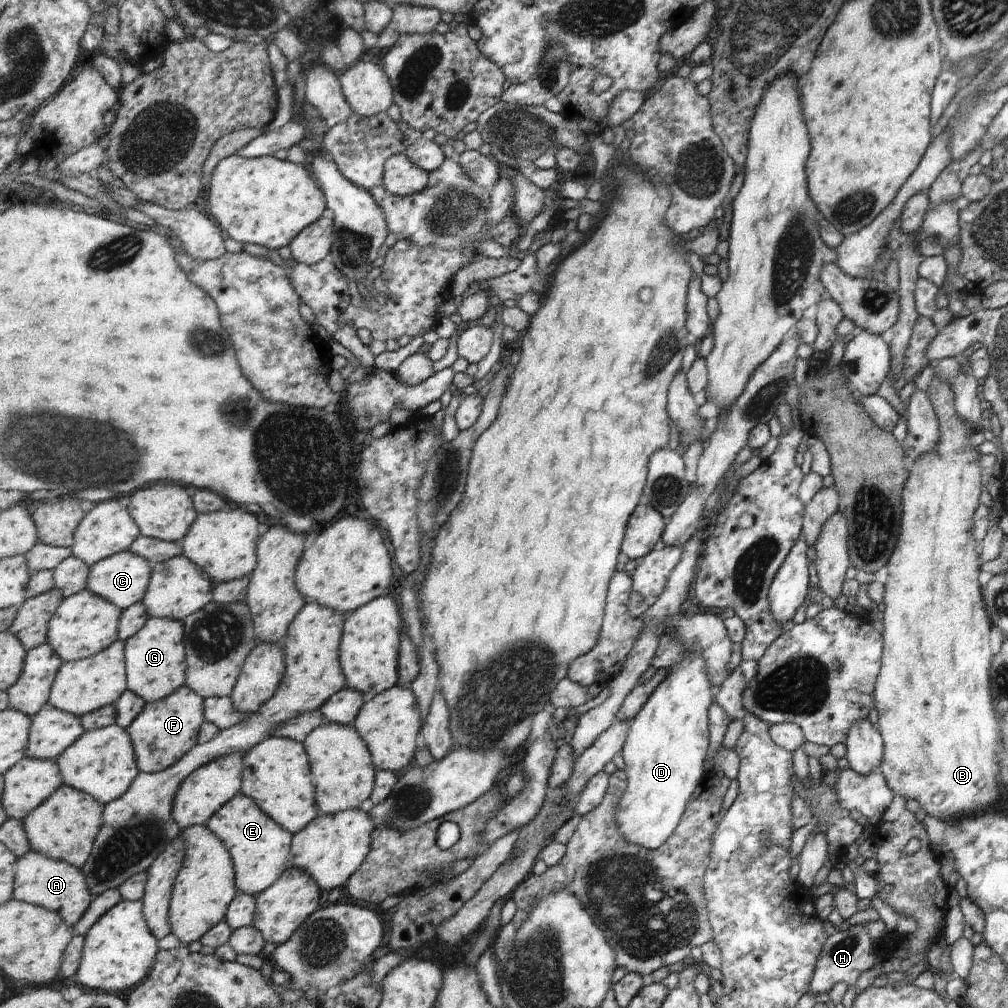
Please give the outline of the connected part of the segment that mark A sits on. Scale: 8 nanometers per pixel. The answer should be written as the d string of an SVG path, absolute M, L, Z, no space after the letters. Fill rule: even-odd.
M30 851L25 857L18 858L15 870L14 899L57 912L73 928L83 919L95 898L89 891L82 869L36 851Z

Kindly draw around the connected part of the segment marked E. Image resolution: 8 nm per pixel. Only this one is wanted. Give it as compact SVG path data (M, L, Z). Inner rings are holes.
M240 793L233 801L225 804L206 826L224 843L232 856L239 892L257 897L274 886L292 867L294 835L270 818L249 796Z

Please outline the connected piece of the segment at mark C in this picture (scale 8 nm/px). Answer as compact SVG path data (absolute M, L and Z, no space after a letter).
M131 551L115 554L90 568L88 590L100 595L103 599L107 599L108 602L116 605L124 612L144 600L152 578L151 566L152 564L149 564L147 559L132 554Z

